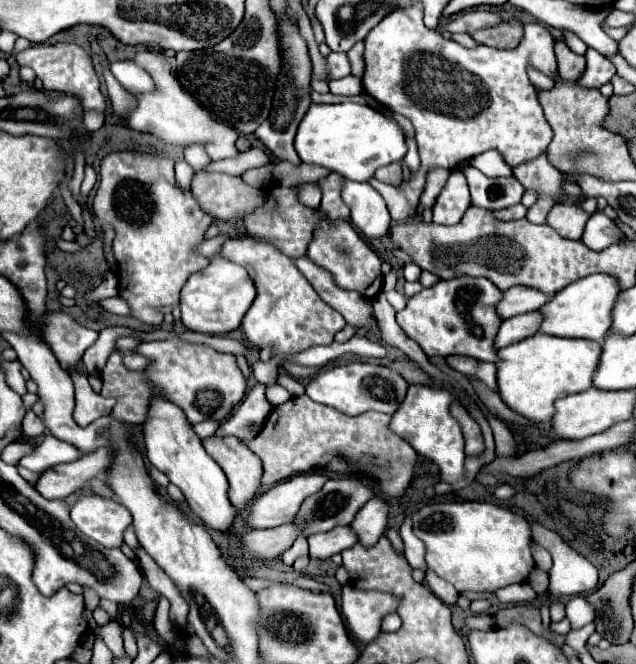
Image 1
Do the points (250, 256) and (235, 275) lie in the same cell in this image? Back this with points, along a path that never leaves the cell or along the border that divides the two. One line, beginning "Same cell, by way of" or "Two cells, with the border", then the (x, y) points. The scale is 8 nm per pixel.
Two cells, with the border (215, 256), (243, 266), (254, 283), (256, 297), (253, 305), (244, 314), (241, 327)

